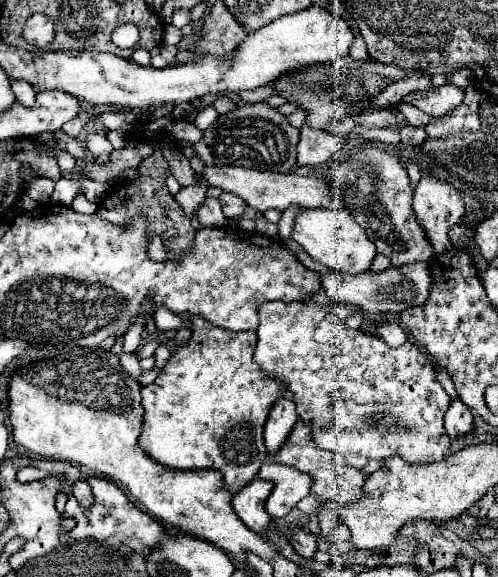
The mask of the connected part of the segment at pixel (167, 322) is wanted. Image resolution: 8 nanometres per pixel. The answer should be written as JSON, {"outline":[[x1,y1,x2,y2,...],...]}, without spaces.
{"outline":[[158,306,155,309,156,312,154,314,155,324,159,330,166,331,170,329,178,330,180,328,189,328,190,323,183,321,177,315,172,314,170,310,168,310,164,306]]}

